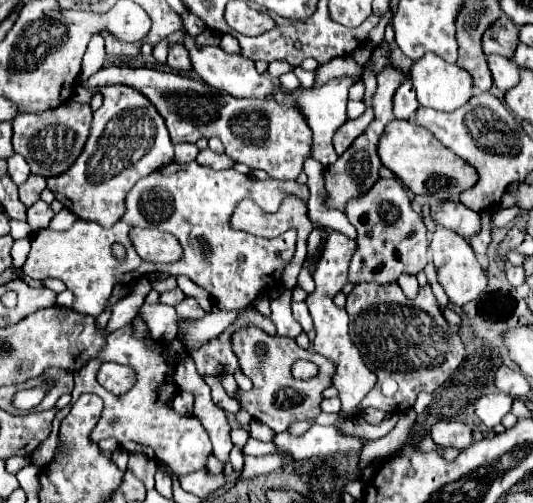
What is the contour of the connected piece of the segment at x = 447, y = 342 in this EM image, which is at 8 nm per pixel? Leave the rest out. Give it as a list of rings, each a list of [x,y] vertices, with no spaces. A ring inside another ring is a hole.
[[[361,283],[347,295],[345,309],[351,319],[349,335],[361,351],[365,365],[377,375],[377,385],[367,393],[357,411],[339,415],[337,423],[361,415],[367,407],[403,413],[415,405],[421,391],[433,393],[441,387],[463,361],[465,347],[459,335],[445,323],[429,285],[419,289],[417,299],[407,299],[399,285],[373,287],[373,283]]]

